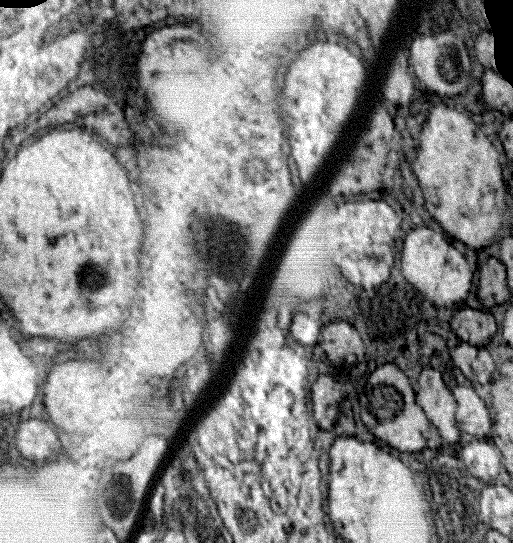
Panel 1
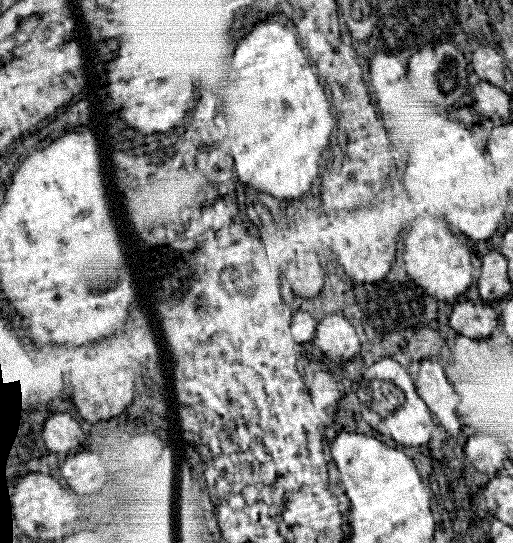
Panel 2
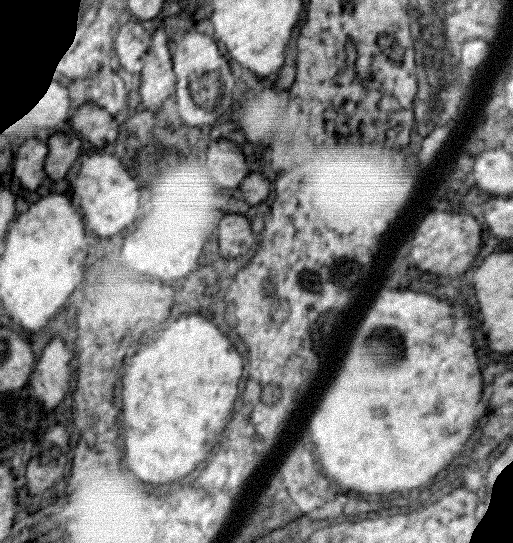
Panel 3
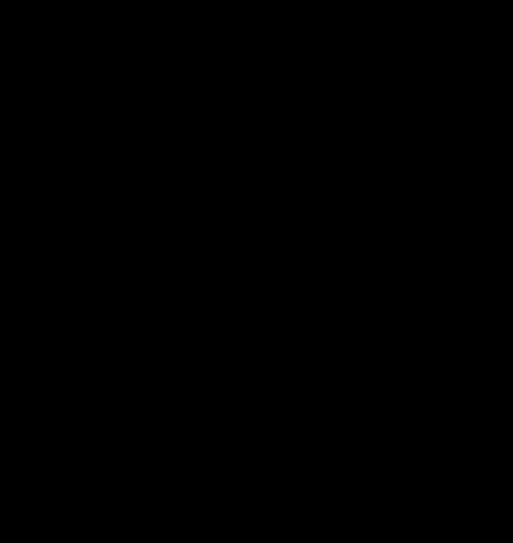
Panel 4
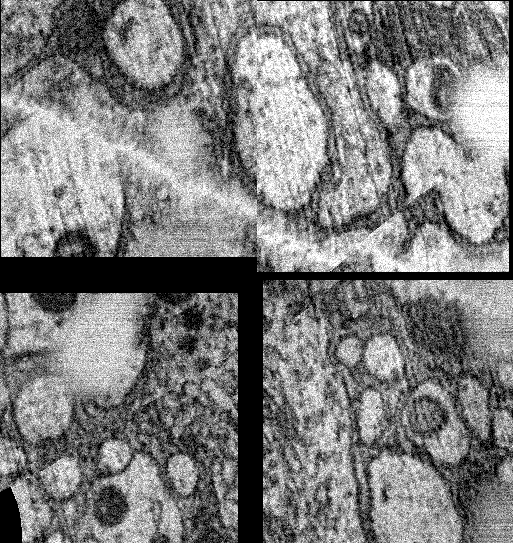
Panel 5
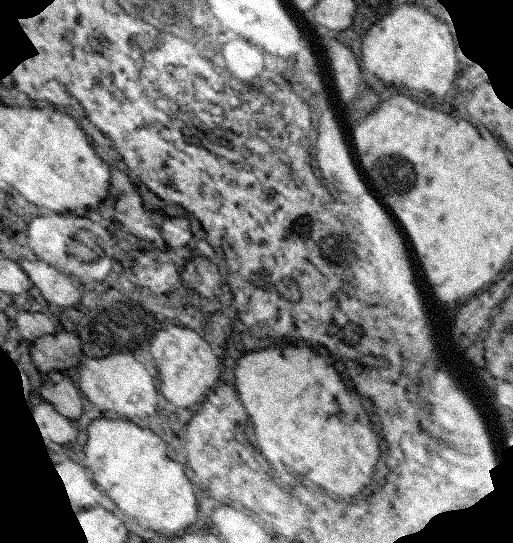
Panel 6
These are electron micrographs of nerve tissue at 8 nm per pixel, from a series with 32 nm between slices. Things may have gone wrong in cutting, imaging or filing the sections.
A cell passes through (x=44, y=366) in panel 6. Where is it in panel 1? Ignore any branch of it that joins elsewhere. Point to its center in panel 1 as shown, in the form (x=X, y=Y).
(x=474, y=328)

